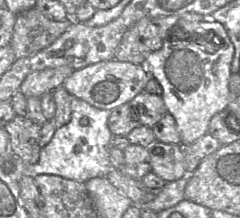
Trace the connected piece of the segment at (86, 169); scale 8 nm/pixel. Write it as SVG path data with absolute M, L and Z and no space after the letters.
M72 96L71 120L57 128L51 141L40 149L39 161L30 167L32 175L56 175L78 182L95 177L107 178L113 169L109 157L109 142L113 134L108 127L110 110L99 109Z

